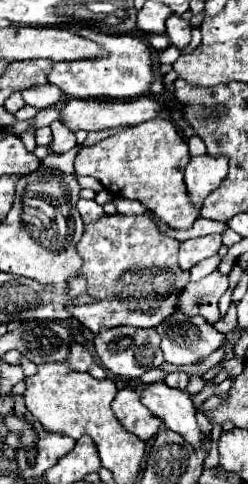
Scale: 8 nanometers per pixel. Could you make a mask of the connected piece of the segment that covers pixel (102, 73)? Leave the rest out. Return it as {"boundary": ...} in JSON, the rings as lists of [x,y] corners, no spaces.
{"boundary":[[[79,29],[77,33],[95,39],[105,51],[109,51],[109,57],[53,63],[49,83],[77,99],[137,99],[149,91],[155,77],[151,69],[151,51],[141,39],[131,35],[105,35],[93,29]]]}

